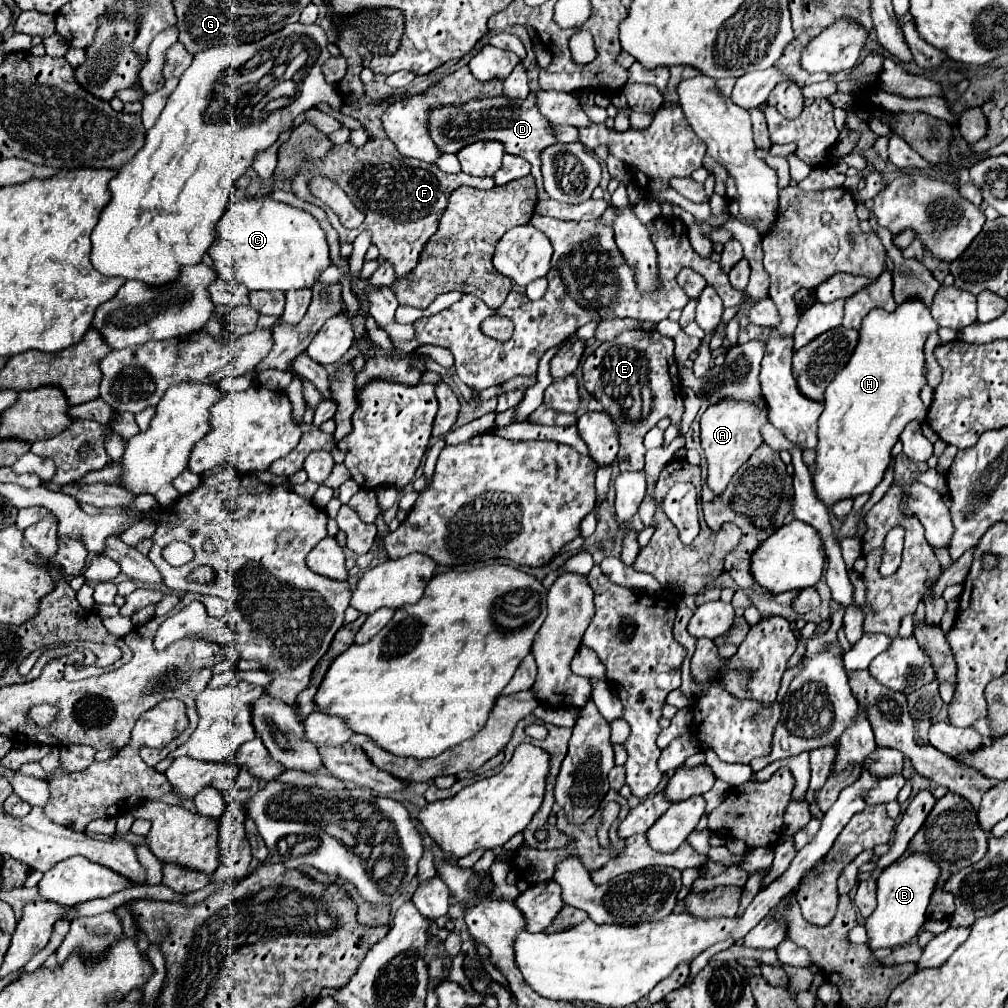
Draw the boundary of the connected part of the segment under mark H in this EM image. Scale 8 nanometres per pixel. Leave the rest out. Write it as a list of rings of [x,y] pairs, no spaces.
[[[919,297],[903,301],[893,313],[871,309],[865,315],[857,347],[843,371],[829,383],[825,409],[819,417],[813,485],[827,507],[845,497],[871,493],[881,483],[891,463],[891,449],[905,425],[913,419],[925,419],[927,411],[919,397],[927,385],[923,345],[937,329],[937,321]]]

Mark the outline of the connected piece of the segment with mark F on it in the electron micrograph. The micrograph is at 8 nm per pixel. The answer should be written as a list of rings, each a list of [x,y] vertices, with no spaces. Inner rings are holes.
[[[381,133],[379,139],[367,141],[367,145],[361,149],[355,149],[351,143],[347,143],[347,147],[335,147],[333,153],[329,153],[329,157],[325,157],[325,161],[317,161],[315,165],[311,165],[309,169],[303,169],[293,179],[293,193],[303,201],[319,205],[327,213],[331,225],[339,233],[339,241],[353,243],[353,239],[361,231],[365,231],[365,229],[371,231],[371,241],[379,247],[381,257],[389,259],[395,267],[397,277],[401,277],[417,265],[417,257],[419,257],[425,241],[437,231],[439,219],[447,205],[447,197],[461,185],[469,185],[469,187],[477,187],[477,189],[491,189],[491,187],[495,187],[495,181],[493,181],[493,177],[473,177],[473,175],[465,175],[465,173],[455,173],[455,175],[443,173],[433,163],[407,159],[397,151],[393,141],[389,141],[385,137],[385,133]],[[317,175],[323,175],[323,177],[331,179],[333,183],[337,183],[349,195],[353,205],[365,213],[365,221],[361,223],[361,227],[345,229],[339,223],[339,217],[331,211],[331,207],[327,207],[321,199],[311,195],[309,181]]]

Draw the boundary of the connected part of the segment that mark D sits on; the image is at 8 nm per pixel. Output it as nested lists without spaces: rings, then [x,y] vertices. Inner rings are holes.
[[[531,91],[525,99],[511,99],[511,97],[497,97],[489,101],[469,101],[461,107],[441,107],[433,111],[431,117],[431,137],[437,141],[437,147],[443,153],[457,153],[461,147],[471,145],[477,139],[495,139],[505,145],[505,153],[519,155],[531,163],[531,175],[537,181],[538,200],[549,199],[543,186],[543,176],[539,167],[541,159],[539,153],[557,143],[557,137],[553,135],[551,123],[547,117],[541,117],[541,111],[535,101],[537,93]]]

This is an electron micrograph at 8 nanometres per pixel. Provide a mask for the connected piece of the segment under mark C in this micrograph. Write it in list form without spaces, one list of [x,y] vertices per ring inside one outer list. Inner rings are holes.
[[[267,197],[233,203],[216,226],[217,239],[208,251],[225,281],[243,283],[249,291],[291,291],[311,287],[331,265],[325,231],[319,221],[297,207]]]

